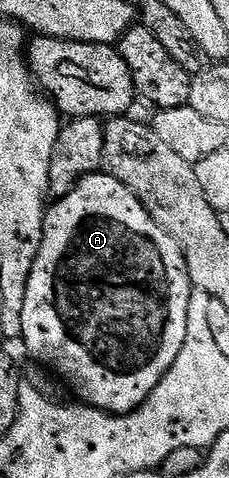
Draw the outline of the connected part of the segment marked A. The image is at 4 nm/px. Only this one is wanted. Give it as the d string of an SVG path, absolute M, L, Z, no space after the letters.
M105 171L91 172L67 196L55 199L46 209L40 250L36 254L32 274L28 278L28 290L24 294L24 318L20 340L21 343L26 343L26 352L34 359L31 361L47 369L54 368L55 374L66 379L67 386L82 399L79 401L83 405L99 408L101 412L132 412L152 394L152 390L162 381L172 362L176 362L180 346L184 346L184 334L188 334L188 302L191 291L190 275L180 246L151 218L140 198L136 198L136 194L132 194L132 190L124 186L124 182L106 175Z

